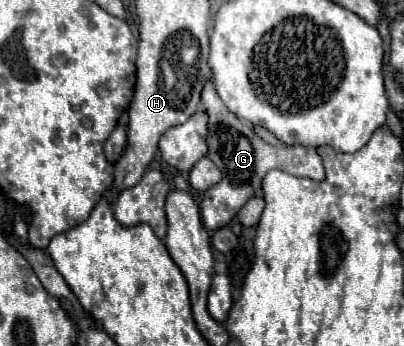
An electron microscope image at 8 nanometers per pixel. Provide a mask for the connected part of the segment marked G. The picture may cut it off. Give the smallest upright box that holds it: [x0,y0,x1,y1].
[201,82,323,230]

